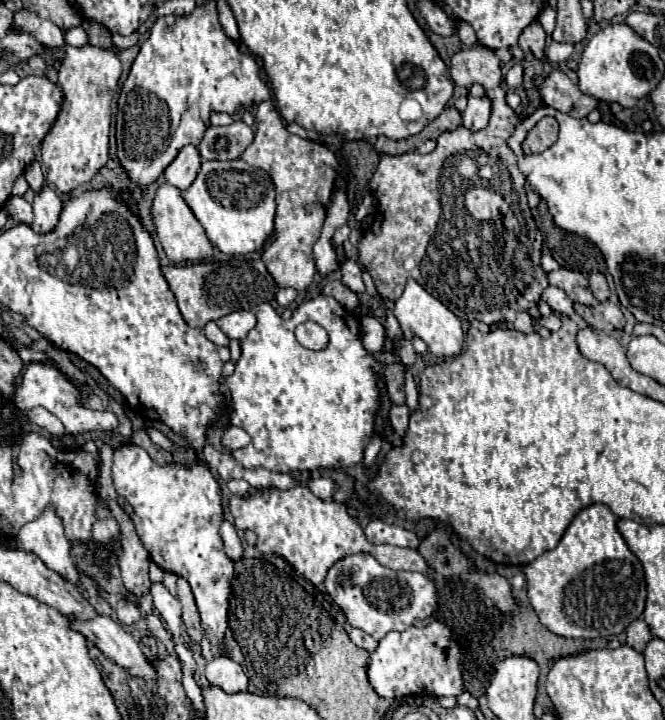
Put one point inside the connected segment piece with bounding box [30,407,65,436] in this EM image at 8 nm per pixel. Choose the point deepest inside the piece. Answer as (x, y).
(42, 418)

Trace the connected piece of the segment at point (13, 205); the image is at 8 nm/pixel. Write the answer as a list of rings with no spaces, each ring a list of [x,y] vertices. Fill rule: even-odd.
[[[11,196],[3,210],[7,212],[7,216],[11,216],[17,222],[31,224],[31,220],[33,220],[33,208],[23,196]]]

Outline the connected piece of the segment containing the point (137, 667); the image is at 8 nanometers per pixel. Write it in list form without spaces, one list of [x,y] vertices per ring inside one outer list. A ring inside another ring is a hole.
[[[97,616],[95,620],[73,620],[73,628],[79,630],[87,640],[91,640],[107,658],[111,658],[117,666],[125,668],[131,676],[137,676],[145,682],[155,682],[157,672],[137,644],[137,640],[121,628],[121,624],[111,618]]]

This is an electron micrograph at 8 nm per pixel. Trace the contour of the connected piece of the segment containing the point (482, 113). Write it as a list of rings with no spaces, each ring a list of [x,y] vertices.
[[[469,96],[469,104],[463,112],[463,126],[467,130],[481,130],[487,126],[491,116],[491,100],[487,96],[477,98],[477,96]]]

